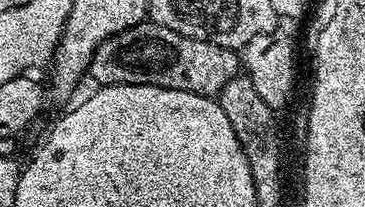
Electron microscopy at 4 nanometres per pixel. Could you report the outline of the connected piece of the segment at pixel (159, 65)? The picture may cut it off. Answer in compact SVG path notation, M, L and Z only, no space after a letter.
M146 20L132 26L127 32L108 38L97 51L91 63L91 78L101 86L158 86L168 90L190 90L192 94L214 97L224 90L227 83L238 77L241 70L240 55L223 45L211 44L209 41L194 42L179 32L161 25L156 20Z

